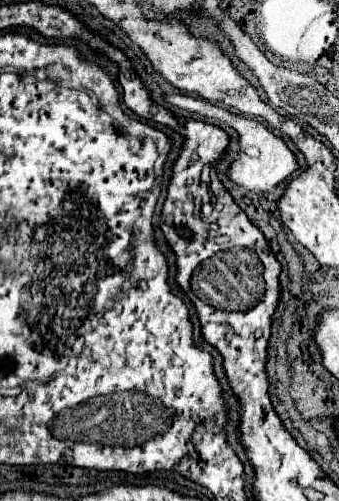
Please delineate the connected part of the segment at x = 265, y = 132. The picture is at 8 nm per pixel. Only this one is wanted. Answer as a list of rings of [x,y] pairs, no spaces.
[[[169,95],[169,97],[165,97],[165,101],[173,107],[179,107],[179,109],[185,109],[185,111],[191,111],[191,113],[199,113],[205,119],[223,121],[231,129],[237,131],[237,135],[239,135],[239,155],[231,161],[231,165],[227,169],[227,177],[233,183],[237,183],[241,187],[247,187],[249,191],[255,191],[255,193],[265,193],[265,191],[273,189],[275,185],[279,185],[285,177],[289,177],[297,169],[295,155],[287,149],[283,139],[273,135],[263,123],[259,123],[255,119],[241,117],[241,115],[233,115],[225,107],[213,105],[205,99],[195,99],[191,95]]]

